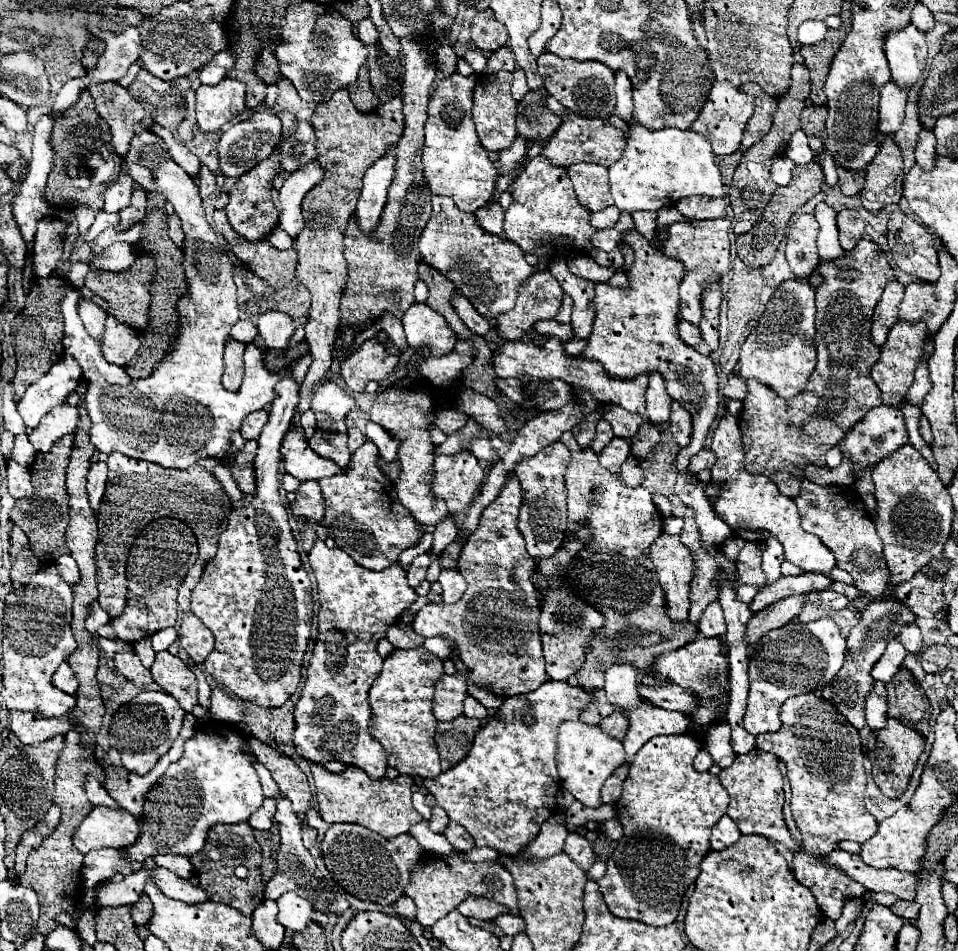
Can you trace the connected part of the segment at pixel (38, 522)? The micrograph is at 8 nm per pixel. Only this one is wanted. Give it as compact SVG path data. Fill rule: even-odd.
M67 434L55 442L47 454L37 454L31 468L33 496L17 500L11 510L11 520L17 524L29 538L31 552L39 558L41 564L53 564L61 554L69 554L65 544L65 528L69 524L69 496L65 492L65 472L69 464L69 452L73 448L73 434Z

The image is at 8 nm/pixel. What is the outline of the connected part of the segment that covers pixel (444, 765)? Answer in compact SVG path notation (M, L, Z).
M459 716L451 722L437 724L435 744L441 756L441 770L453 768L467 756L467 752L471 750L475 732L479 728L481 728L481 722L467 716Z

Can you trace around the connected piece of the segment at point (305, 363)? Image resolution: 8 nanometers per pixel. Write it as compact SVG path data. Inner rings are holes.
M311 354L299 358L297 368L293 368L293 376L297 376L297 382L299 382L299 384L301 384L301 380L305 378L305 374L309 372L309 366L311 366Z

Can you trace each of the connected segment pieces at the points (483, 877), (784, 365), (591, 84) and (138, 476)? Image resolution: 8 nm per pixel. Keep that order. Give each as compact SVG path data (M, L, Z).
M423 852L415 868L411 870L411 882L403 888L403 892L415 902L417 922L425 928L447 916L469 896L491 898L499 904L509 906L511 914L517 914L517 896L513 896L513 880L497 860L469 862L463 856L437 856L431 852Z
M809 278L785 280L767 302L757 326L751 330L749 338L741 346L739 374L729 376L723 394L727 398L743 400L747 392L747 380L757 378L761 384L773 388L781 398L793 398L803 392L815 364L815 292Z
M545 52L539 58L539 74L543 78L543 86L547 88L547 92L553 98L557 98L569 112L587 118L597 118L597 116L607 118L615 112L615 96L613 96L615 74L611 68L605 68L601 62L563 60L559 56L553 56L551 52Z
M113 452L107 460L107 466L109 466L107 490L103 494L97 516L99 538L95 548L95 566L97 566L97 588L99 588L97 602L113 620L123 612L125 594L127 594L125 566L127 566L129 550L117 550L117 546L129 548L135 536L139 536L139 532L145 528L145 524L161 516L171 516L181 520L193 530L199 544L199 558L195 570L201 572L203 566L217 552L217 540L225 530L223 522L228 522L232 507L227 504L230 501L227 494L223 493L221 484L216 484L212 475L199 464L194 464L187 470L175 470L175 468L163 468L161 464L135 460L121 452Z

